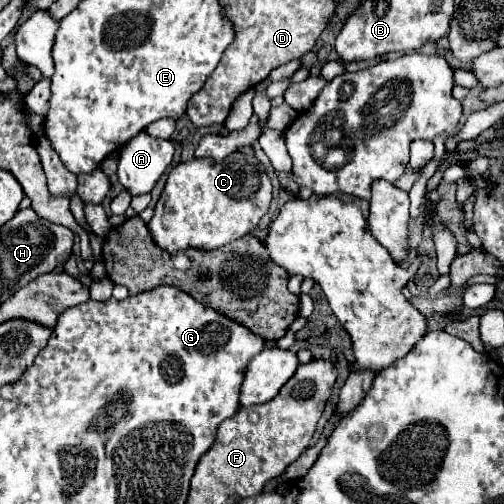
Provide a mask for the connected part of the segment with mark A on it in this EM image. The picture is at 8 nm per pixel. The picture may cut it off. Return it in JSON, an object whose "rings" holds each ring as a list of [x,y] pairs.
{"rings":[[[139,132],[139,136],[133,136],[119,152],[119,182],[135,196],[151,192],[171,164],[175,148],[169,140]]]}

